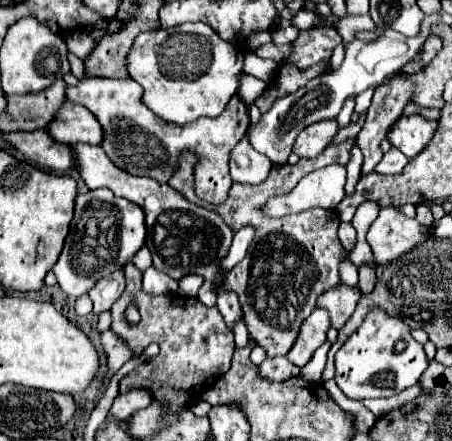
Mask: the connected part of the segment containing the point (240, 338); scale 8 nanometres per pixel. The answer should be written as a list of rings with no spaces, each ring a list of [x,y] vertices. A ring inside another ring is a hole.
[[[244,317],[236,323],[234,337],[236,337],[236,347],[244,347],[244,345],[248,343],[248,329],[246,329],[246,325],[244,325]]]

